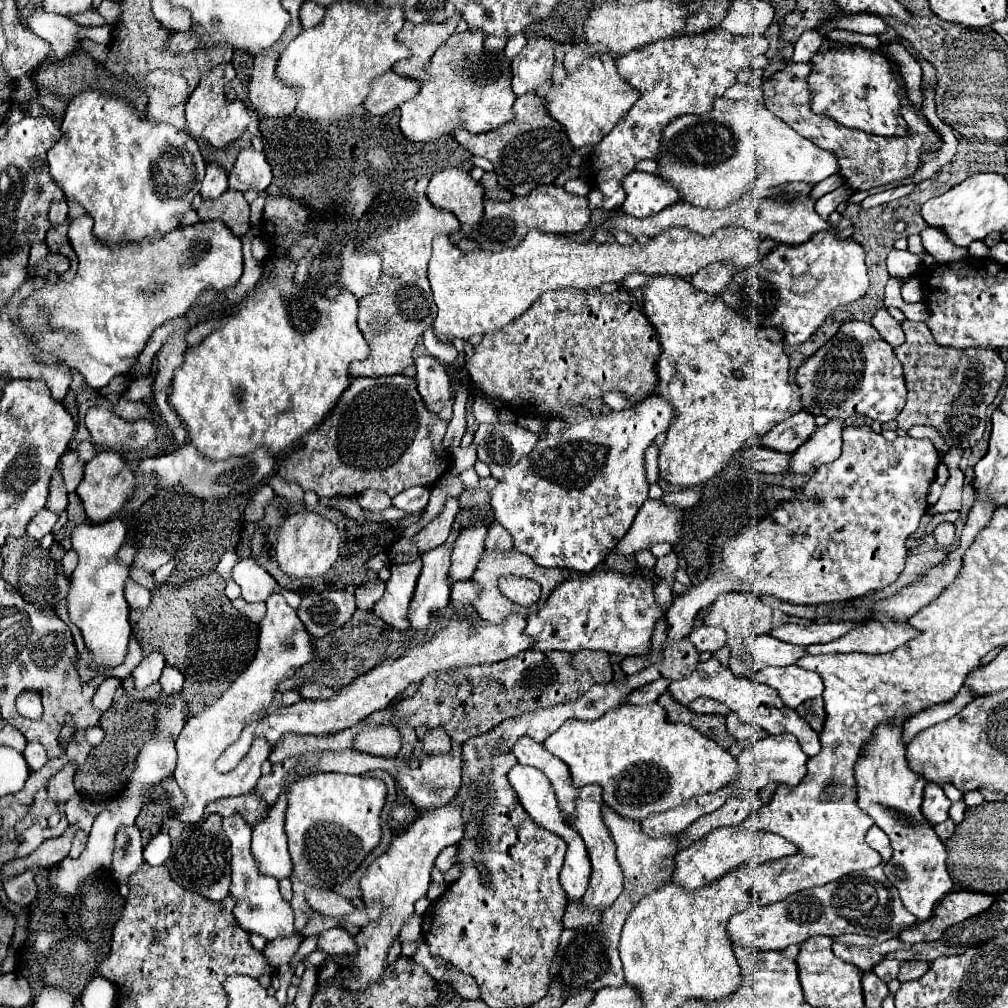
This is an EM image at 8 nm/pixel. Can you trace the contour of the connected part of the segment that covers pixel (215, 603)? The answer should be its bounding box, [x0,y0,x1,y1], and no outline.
[129,572,259,682]

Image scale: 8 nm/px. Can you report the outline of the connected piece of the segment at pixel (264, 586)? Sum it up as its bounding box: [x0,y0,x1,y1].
[233,558,301,608]

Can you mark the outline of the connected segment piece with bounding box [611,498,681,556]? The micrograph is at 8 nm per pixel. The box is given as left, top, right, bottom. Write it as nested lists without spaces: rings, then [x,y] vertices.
[[[649,498],[643,502],[629,532],[623,536],[623,540],[619,540],[619,544],[611,554],[621,554],[621,556],[629,556],[631,552],[637,554],[641,550],[651,548],[651,544],[657,542],[675,544],[681,538],[679,522],[681,522],[679,508]]]

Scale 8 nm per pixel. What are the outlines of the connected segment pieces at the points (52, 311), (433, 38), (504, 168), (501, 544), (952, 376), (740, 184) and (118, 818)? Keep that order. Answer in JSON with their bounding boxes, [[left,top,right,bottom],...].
[[21,214,243,388],[393,16,459,80],[455,94,565,196],[485,522,513,552],[895,322,1005,448],[657,100,839,208],[49,734,177,898]]

